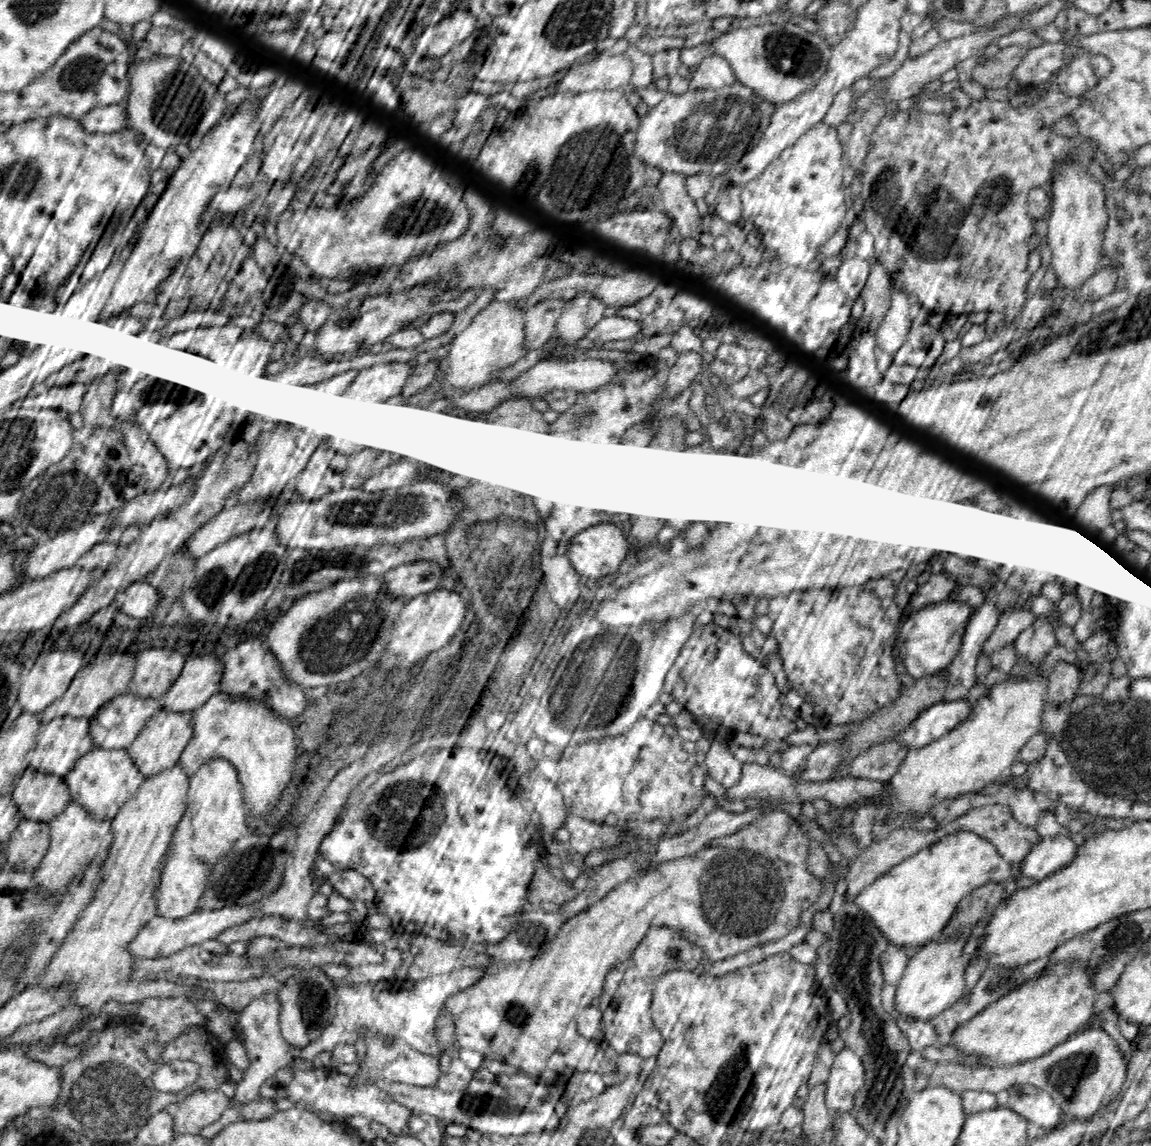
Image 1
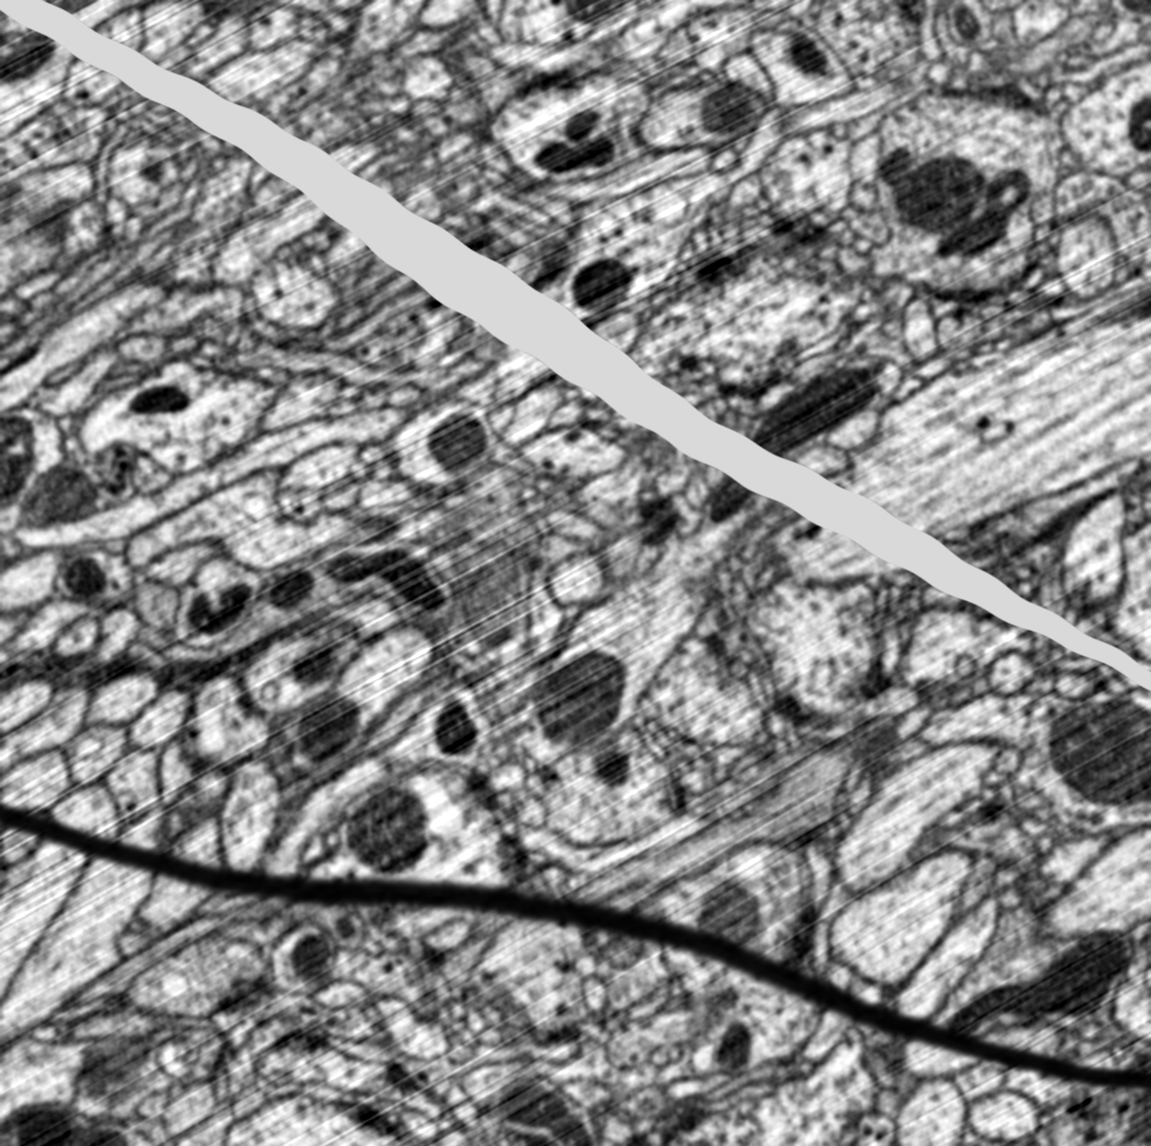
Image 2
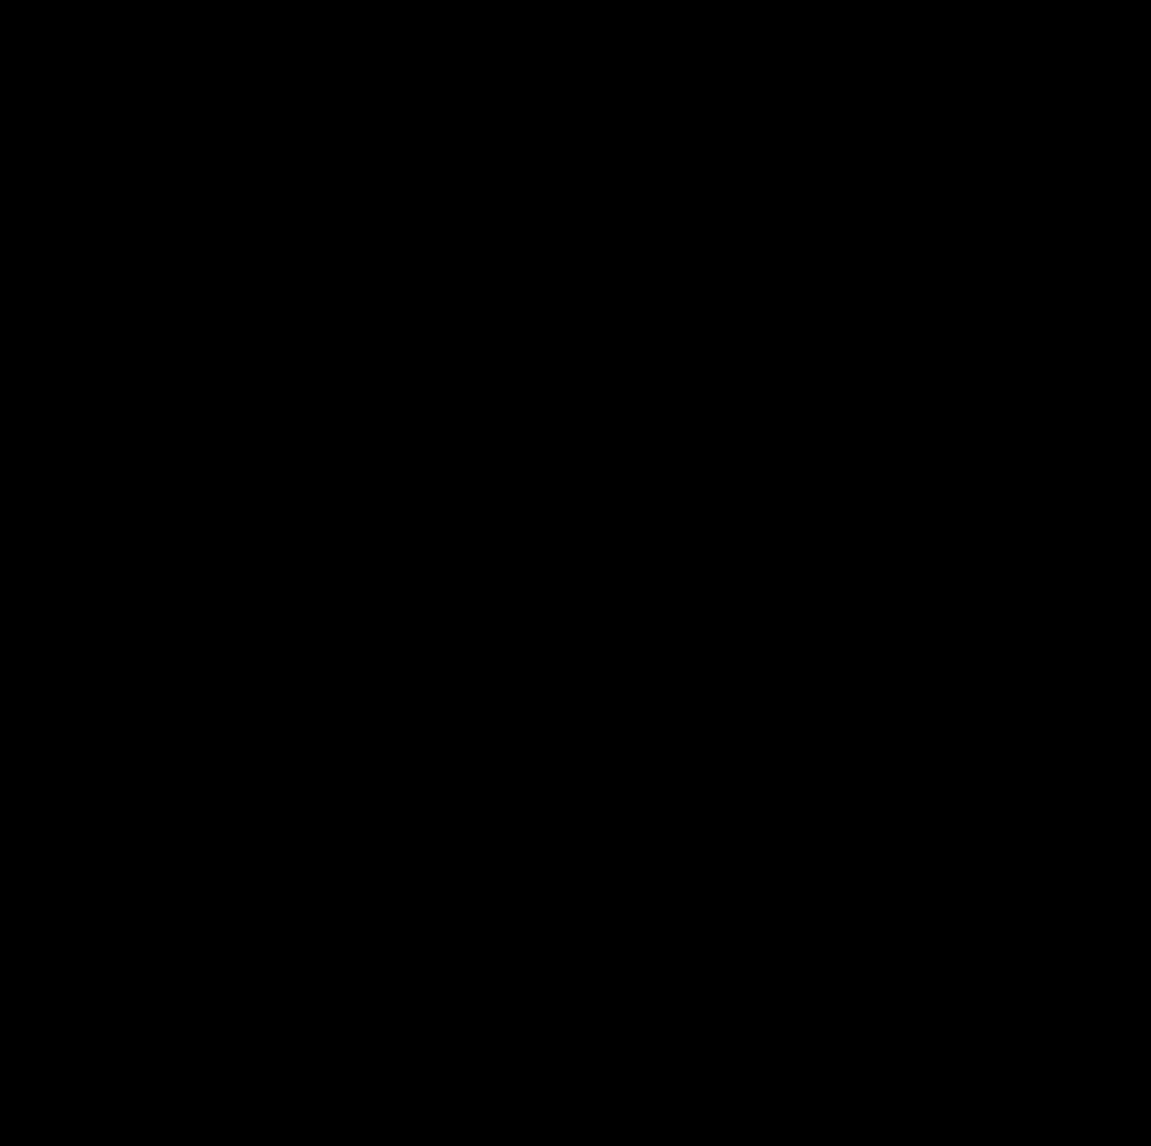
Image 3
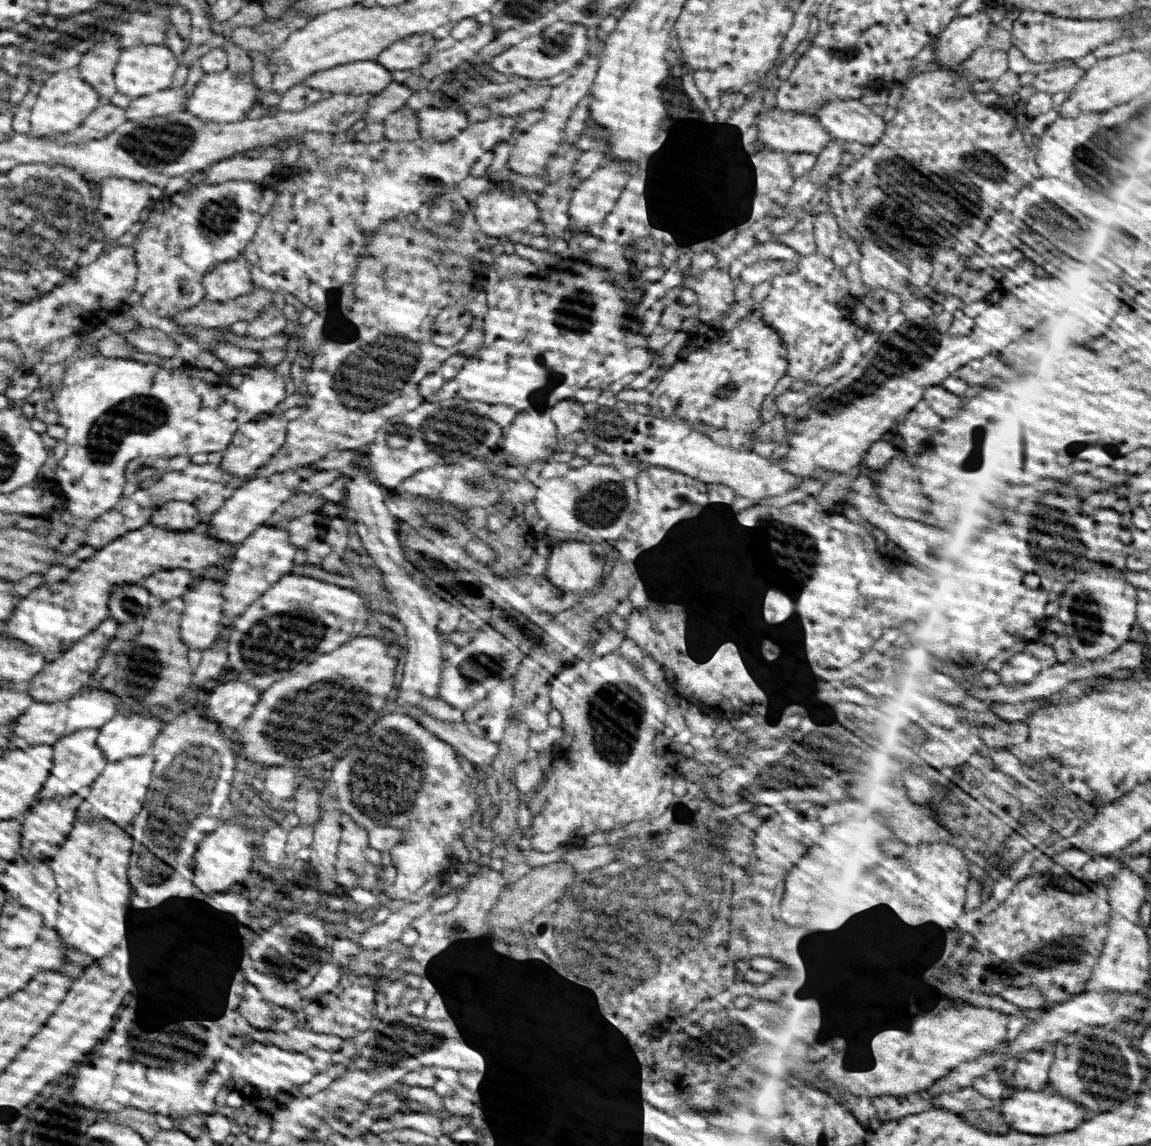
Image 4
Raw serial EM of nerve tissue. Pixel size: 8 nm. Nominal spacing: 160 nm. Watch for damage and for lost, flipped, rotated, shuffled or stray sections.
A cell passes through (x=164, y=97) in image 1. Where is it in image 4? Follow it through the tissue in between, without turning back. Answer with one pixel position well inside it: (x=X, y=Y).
(x=121, y=201)

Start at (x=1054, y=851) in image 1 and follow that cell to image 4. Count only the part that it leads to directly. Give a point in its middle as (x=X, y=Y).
(x=1150, y=807)

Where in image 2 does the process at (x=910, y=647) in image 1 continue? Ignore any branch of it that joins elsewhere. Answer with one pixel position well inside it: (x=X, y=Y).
(x=940, y=636)

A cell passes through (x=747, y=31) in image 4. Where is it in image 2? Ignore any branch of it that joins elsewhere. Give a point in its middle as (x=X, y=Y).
(x=716, y=34)

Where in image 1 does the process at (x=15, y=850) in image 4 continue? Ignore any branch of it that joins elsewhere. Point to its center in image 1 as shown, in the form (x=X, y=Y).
(x=0, y=821)

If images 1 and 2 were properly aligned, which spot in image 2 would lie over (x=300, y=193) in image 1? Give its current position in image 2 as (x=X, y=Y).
(x=273, y=244)

